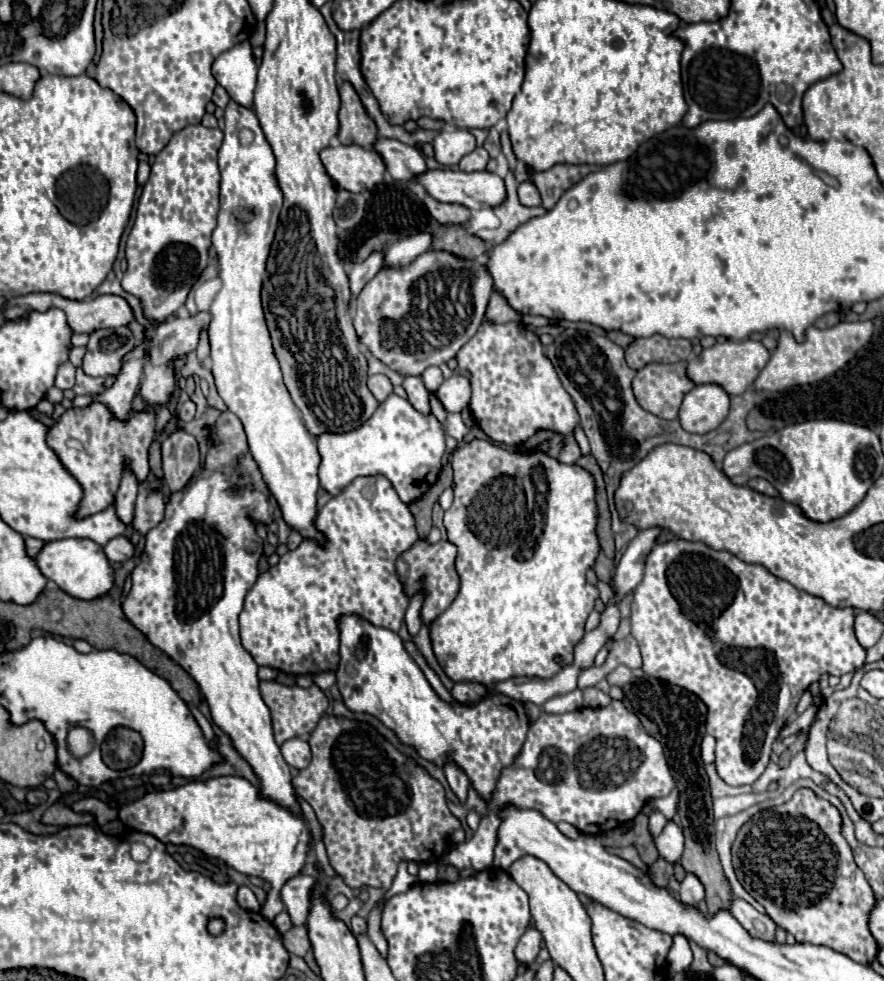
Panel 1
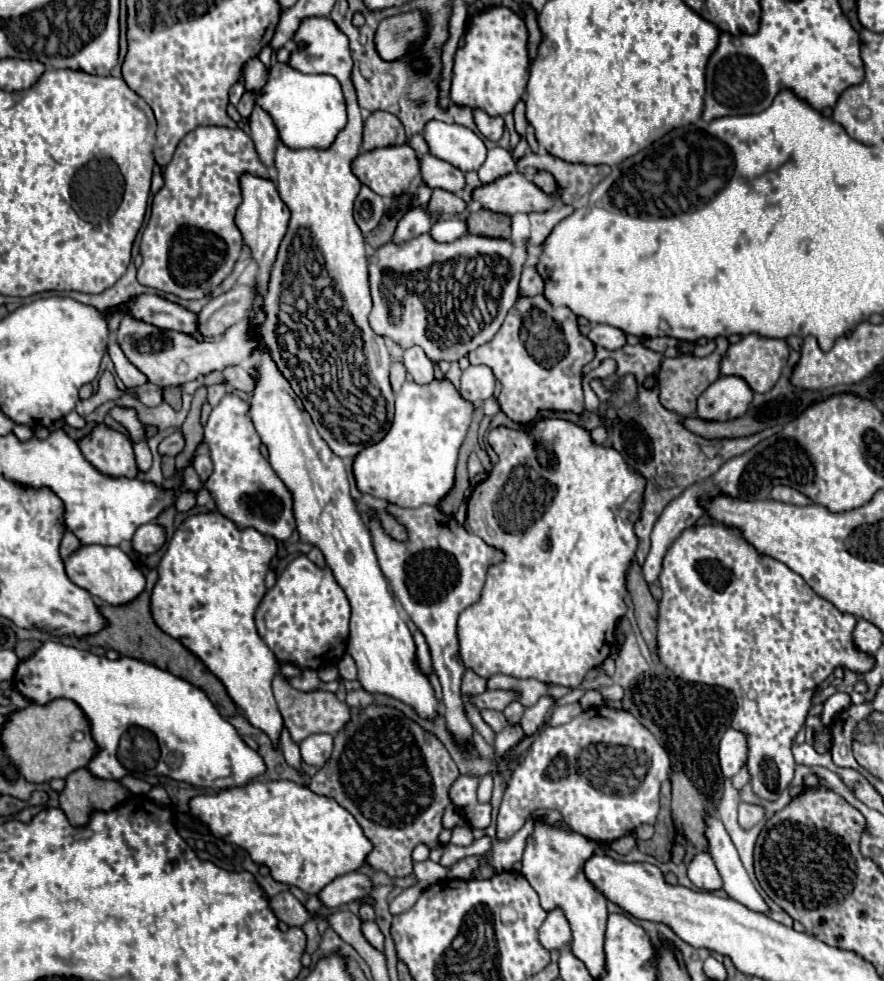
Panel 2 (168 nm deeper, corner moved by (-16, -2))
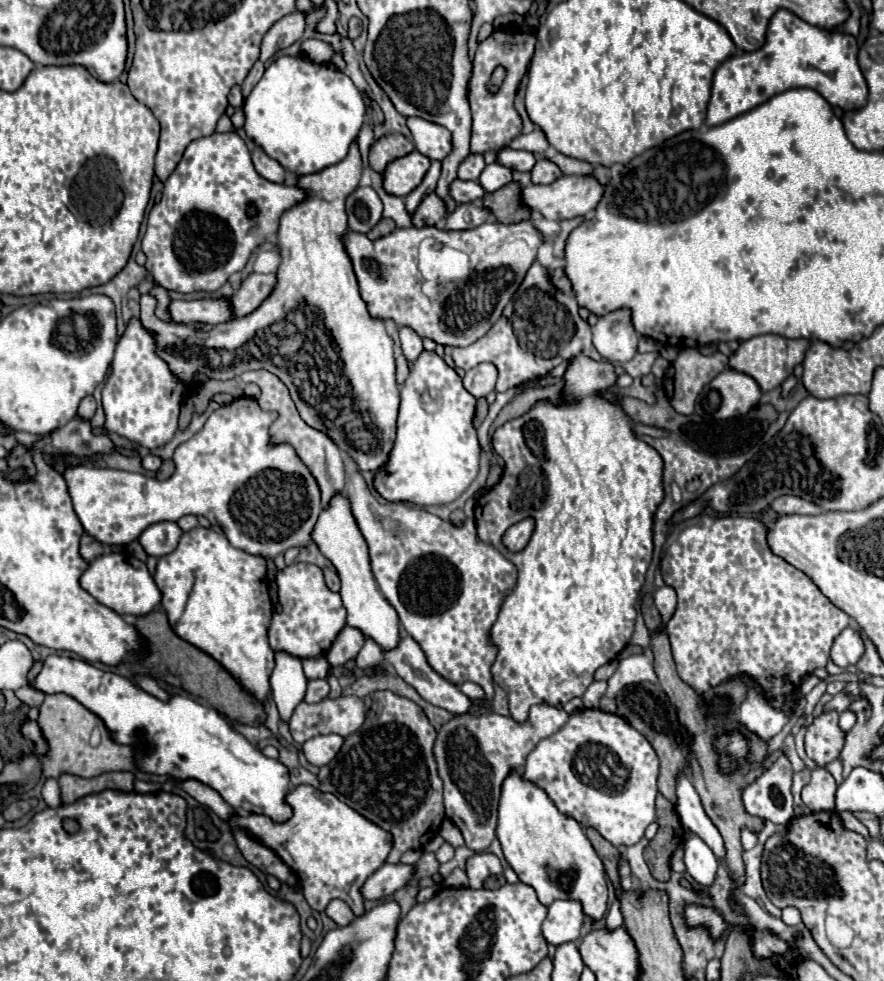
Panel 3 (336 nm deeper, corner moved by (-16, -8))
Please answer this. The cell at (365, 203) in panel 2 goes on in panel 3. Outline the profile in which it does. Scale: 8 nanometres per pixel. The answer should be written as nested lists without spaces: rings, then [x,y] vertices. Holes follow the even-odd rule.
[[[358,186],[346,200],[348,228],[366,234],[382,218],[382,202],[370,186]]]

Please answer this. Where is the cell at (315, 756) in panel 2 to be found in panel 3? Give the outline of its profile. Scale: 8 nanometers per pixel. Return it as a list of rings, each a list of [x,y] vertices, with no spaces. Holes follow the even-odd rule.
[[[322,734],[322,736],[314,736],[308,742],[304,742],[302,752],[304,752],[304,756],[308,758],[310,764],[324,766],[338,754],[342,744],[344,744],[342,736],[338,736],[338,734]]]

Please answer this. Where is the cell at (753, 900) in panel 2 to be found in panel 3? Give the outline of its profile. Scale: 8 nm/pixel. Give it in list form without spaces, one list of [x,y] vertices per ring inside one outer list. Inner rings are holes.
[[[678,772],[676,778],[676,812],[680,816],[680,822],[684,824],[686,830],[698,834],[716,854],[718,860],[724,860],[724,842],[712,820],[706,816],[700,796],[694,790],[690,778],[686,772]]]

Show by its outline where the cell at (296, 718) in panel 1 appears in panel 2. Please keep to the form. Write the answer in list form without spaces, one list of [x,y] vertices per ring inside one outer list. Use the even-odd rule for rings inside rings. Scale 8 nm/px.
[[[274,676],[274,696],[276,696],[276,702],[278,702],[278,708],[282,712],[282,718],[284,718],[284,724],[290,732],[290,738],[300,744],[304,738],[308,738],[310,734],[336,734],[350,718],[350,708],[340,702],[336,698],[334,692],[328,692],[328,690],[322,690],[322,688],[316,688],[316,690],[310,690],[310,692],[302,692],[302,690],[296,690],[292,688],[282,676]]]

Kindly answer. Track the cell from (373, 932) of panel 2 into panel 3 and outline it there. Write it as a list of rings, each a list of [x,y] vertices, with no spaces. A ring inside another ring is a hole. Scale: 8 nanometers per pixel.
[[[338,898],[328,904],[326,914],[328,914],[338,926],[346,926],[348,922],[354,920],[354,914],[352,914],[352,910],[348,908],[348,904],[346,904],[344,900],[338,900]]]

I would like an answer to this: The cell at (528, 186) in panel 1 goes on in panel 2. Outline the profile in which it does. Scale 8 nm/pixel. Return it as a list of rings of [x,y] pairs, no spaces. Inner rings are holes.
[[[538,172],[532,182],[534,182],[540,190],[544,190],[546,194],[556,194],[556,182],[554,182],[552,174],[548,174],[548,172]]]

